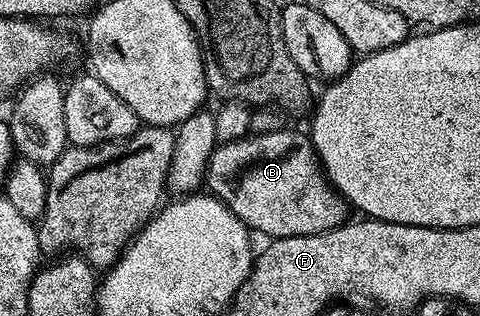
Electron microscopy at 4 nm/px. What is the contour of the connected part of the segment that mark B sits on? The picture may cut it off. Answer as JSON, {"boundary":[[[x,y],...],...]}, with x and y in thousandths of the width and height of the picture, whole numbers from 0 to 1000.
{"boundary":[[[594,402],[560,424],[519,427],[502,446],[469,446],[452,456],[433,509],[429,598],[452,623],[519,728],[552,737],[552,753],[610,750],[613,744],[663,744],[715,712],[727,696],[729,652],[683,573],[667,497],[650,462],[640,418]]]}

